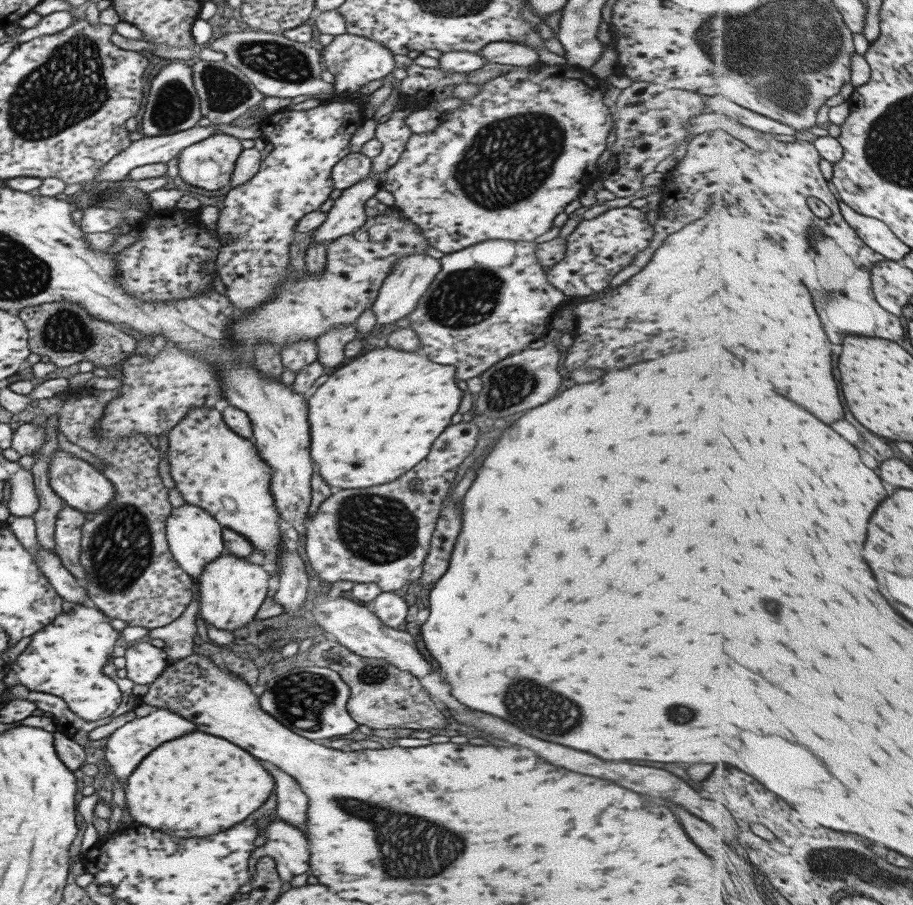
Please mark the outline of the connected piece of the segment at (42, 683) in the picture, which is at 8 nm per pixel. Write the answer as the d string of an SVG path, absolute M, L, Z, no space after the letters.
M91 603L84 606L74 604L69 612L60 612L47 628L32 634L29 645L8 668L1 680L6 685L3 696L6 696L6 700L10 702L14 699L10 690L16 686L24 686L29 692L52 694L64 699L75 715L88 721L97 721L110 716L123 699L118 684L103 673L104 664L112 659L116 640L121 637L121 632L114 630L110 621L111 619L105 616L103 611Z

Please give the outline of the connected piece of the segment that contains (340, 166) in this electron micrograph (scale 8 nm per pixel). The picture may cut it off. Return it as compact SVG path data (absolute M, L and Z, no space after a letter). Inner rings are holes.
M360 152L346 155L332 170L334 188L344 190L370 175L372 159Z

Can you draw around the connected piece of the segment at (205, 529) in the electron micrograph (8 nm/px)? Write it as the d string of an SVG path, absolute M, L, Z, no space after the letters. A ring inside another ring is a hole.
M184 504L173 508L166 520L166 536L173 560L192 578L200 578L204 570L224 552L222 527L204 508Z

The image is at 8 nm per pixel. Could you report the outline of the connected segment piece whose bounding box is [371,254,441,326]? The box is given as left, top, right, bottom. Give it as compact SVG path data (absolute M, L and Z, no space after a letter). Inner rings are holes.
M408 254L404 255L404 258L400 258L394 264L394 268L390 270L390 274L384 280L378 296L371 306L372 312L376 314L377 323L382 324L382 326L394 324L408 316L410 312L414 312L418 306L418 300L430 288L430 284L440 272L440 268L440 261L427 254Z

